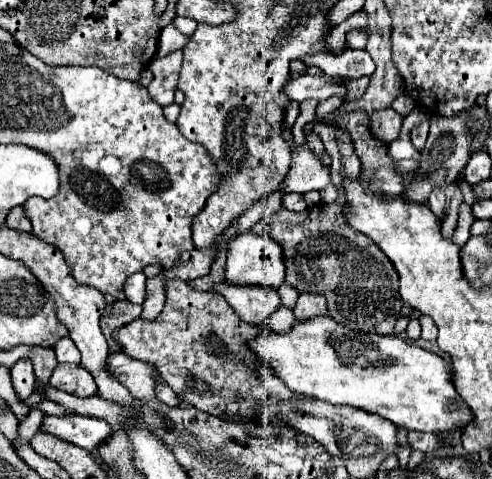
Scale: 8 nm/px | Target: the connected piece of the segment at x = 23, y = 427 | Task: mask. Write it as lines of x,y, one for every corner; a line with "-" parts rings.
32,406
30,408
30,414
28,414
28,418
18,426
18,432
20,432
20,440
22,442
30,442
30,438
38,432
38,428
40,428
40,420
42,420
42,410
40,408
36,408
36,406

